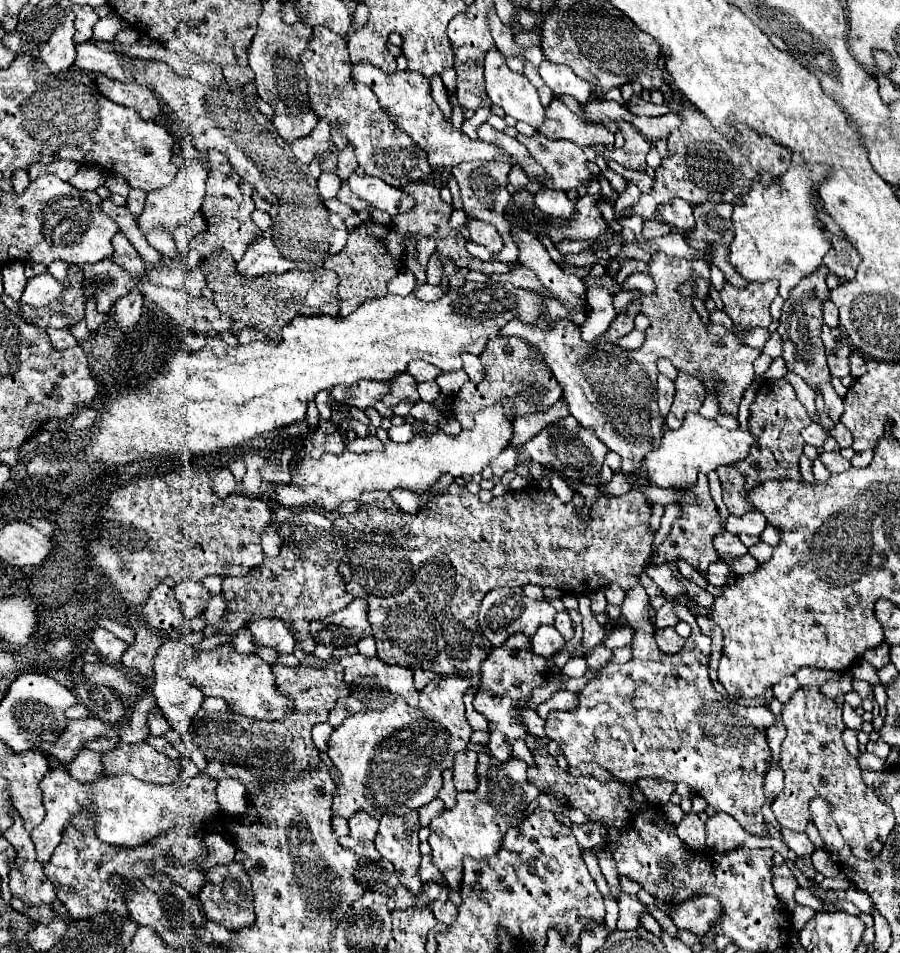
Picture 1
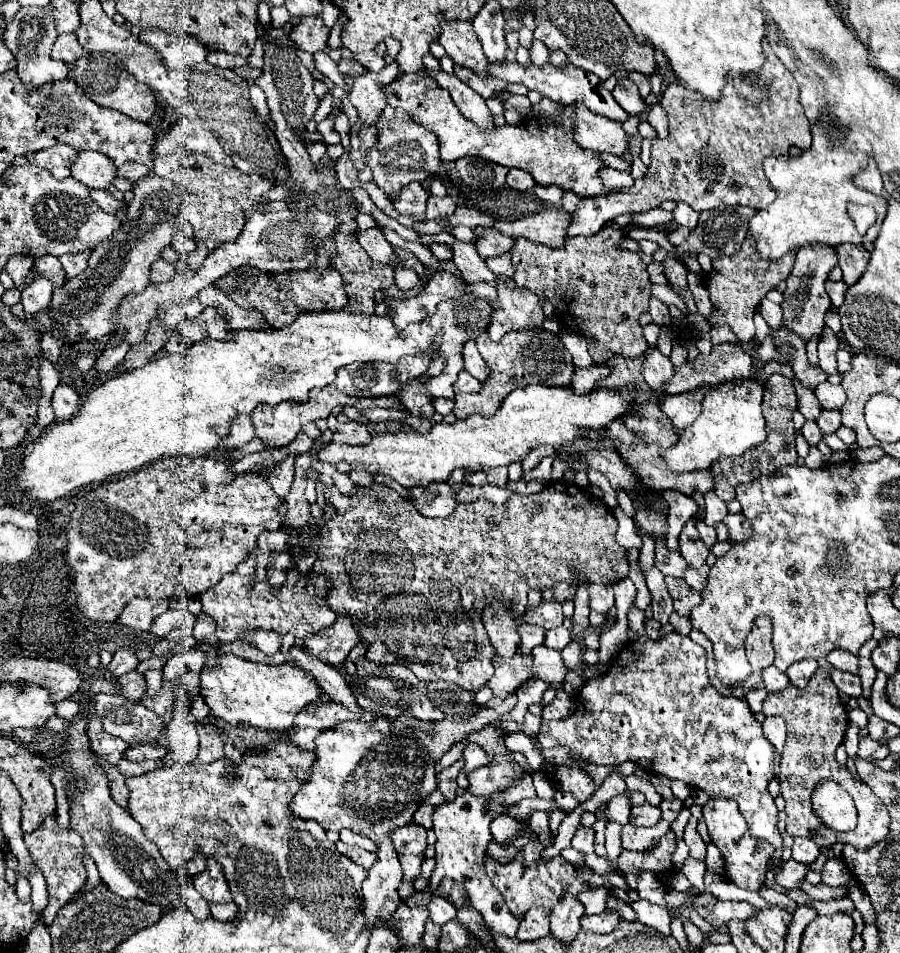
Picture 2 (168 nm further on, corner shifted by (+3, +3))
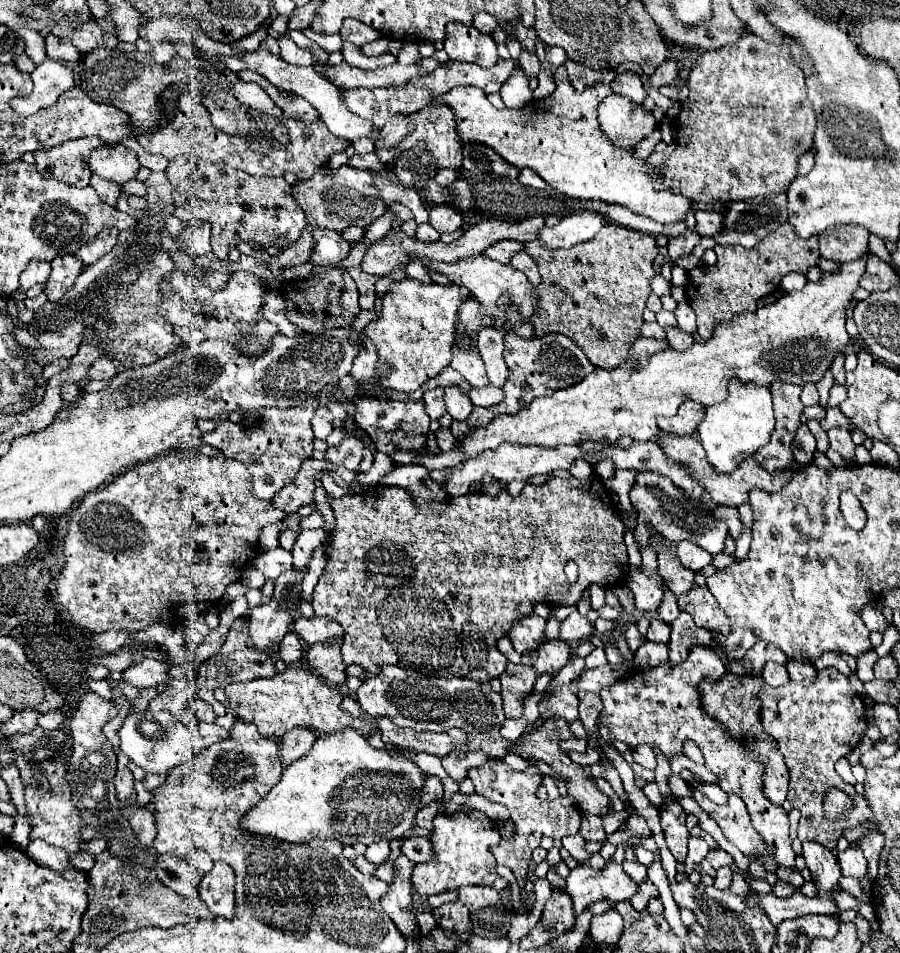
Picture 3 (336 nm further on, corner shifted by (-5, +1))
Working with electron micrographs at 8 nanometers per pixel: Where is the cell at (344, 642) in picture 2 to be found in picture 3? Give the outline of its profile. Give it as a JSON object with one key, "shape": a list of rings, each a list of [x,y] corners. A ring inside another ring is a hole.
{"shape":[[[341,641],[333,645],[311,645],[305,653],[307,667],[323,677],[327,685],[345,683],[345,663],[341,659]]]}

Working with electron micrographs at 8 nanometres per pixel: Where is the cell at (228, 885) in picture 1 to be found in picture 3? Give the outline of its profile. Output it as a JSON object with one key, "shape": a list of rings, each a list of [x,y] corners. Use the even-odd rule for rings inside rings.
{"shape":[[[215,861],[213,869],[203,875],[199,893],[203,903],[213,913],[213,917],[225,917],[225,919],[233,917],[235,907],[233,885],[235,885],[235,873],[225,861]]]}

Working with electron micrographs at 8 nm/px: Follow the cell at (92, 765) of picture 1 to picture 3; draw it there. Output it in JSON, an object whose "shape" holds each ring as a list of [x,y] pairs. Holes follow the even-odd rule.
{"shape":[[[147,805],[141,807],[141,809],[137,809],[137,811],[133,813],[133,817],[129,819],[129,825],[131,825],[131,829],[135,831],[139,843],[141,843],[145,849],[153,849],[153,839],[155,839],[155,835],[157,835],[157,829],[155,829],[155,821],[153,821],[153,815],[151,815],[151,811],[147,809]]]}

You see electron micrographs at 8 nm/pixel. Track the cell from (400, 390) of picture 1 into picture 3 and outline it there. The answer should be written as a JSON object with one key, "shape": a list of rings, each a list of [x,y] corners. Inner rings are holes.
{"shape":[[[443,389],[427,391],[423,395],[423,401],[425,401],[425,411],[433,421],[437,421],[441,415],[447,413],[447,407],[445,407],[445,401],[443,401]]]}

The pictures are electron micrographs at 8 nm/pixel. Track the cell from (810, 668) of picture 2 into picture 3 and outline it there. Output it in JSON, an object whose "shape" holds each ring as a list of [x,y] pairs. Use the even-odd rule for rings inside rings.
{"shape":[[[789,661],[787,663],[787,673],[789,673],[789,679],[793,681],[815,681],[817,679],[817,671],[813,669],[811,663],[801,663],[801,661]]]}

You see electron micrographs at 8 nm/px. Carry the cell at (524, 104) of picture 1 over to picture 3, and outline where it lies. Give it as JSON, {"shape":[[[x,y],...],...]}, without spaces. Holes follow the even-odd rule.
{"shape":[[[477,13],[477,17],[473,17],[473,27],[485,35],[491,35],[491,31],[497,27],[497,21],[487,13]]]}

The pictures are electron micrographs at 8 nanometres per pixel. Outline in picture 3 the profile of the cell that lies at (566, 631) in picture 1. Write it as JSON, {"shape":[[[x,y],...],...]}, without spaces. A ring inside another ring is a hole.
{"shape":[[[547,641],[537,649],[533,667],[537,675],[557,675],[561,667],[567,665],[571,649],[565,641]]]}

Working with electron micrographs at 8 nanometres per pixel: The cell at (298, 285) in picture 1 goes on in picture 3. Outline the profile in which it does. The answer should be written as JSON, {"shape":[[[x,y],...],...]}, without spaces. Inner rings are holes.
{"shape":[[[331,269],[327,271],[323,277],[319,279],[303,279],[303,281],[295,281],[293,289],[287,289],[283,293],[285,301],[289,307],[299,305],[301,313],[289,313],[289,319],[307,333],[319,333],[325,329],[337,329],[337,327],[349,327],[353,323],[353,319],[361,313],[359,307],[359,293],[357,293],[357,285],[351,279],[347,269]]]}

